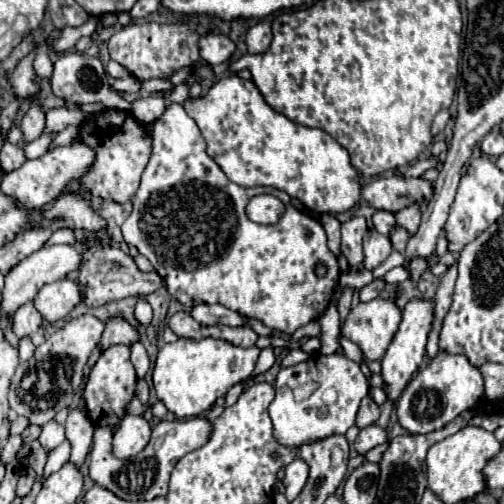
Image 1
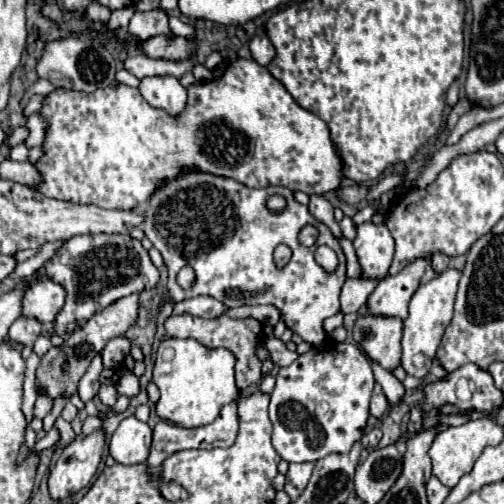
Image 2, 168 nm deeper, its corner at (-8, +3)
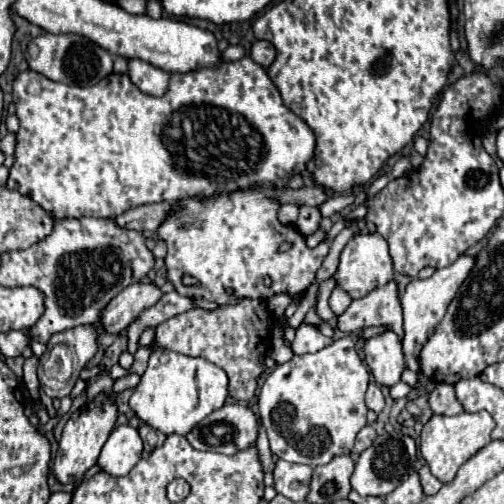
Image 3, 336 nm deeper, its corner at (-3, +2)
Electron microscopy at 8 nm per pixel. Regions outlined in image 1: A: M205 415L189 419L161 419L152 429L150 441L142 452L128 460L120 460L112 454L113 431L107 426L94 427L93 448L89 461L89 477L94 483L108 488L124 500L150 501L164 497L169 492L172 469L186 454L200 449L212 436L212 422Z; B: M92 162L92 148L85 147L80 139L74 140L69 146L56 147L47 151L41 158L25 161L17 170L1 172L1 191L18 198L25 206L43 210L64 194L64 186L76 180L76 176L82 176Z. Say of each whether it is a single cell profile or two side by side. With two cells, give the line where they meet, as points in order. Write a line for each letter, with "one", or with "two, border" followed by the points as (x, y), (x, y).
A: one
B: one

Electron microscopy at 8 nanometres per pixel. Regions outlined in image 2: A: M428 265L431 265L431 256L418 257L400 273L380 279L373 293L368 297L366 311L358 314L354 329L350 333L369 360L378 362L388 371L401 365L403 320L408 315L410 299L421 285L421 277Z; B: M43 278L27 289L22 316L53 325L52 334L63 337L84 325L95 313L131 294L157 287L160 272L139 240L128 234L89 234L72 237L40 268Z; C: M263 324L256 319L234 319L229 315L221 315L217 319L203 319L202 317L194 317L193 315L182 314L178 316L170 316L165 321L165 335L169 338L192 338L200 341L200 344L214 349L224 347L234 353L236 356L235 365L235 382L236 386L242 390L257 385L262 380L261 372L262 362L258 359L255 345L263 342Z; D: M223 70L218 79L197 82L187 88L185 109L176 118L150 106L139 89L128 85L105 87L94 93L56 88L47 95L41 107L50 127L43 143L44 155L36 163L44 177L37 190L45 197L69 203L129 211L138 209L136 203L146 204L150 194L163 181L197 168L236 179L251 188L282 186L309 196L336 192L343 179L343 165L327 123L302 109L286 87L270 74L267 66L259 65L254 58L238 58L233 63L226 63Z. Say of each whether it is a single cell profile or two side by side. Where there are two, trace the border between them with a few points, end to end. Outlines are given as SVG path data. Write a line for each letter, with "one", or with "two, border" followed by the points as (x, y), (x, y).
A: two, border (365, 311), (376, 315), (398, 316), (403, 319)
B: two, border (44, 277), (59, 282), (65, 293), (63, 305), (56, 314), (53, 325)
C: one
D: one

